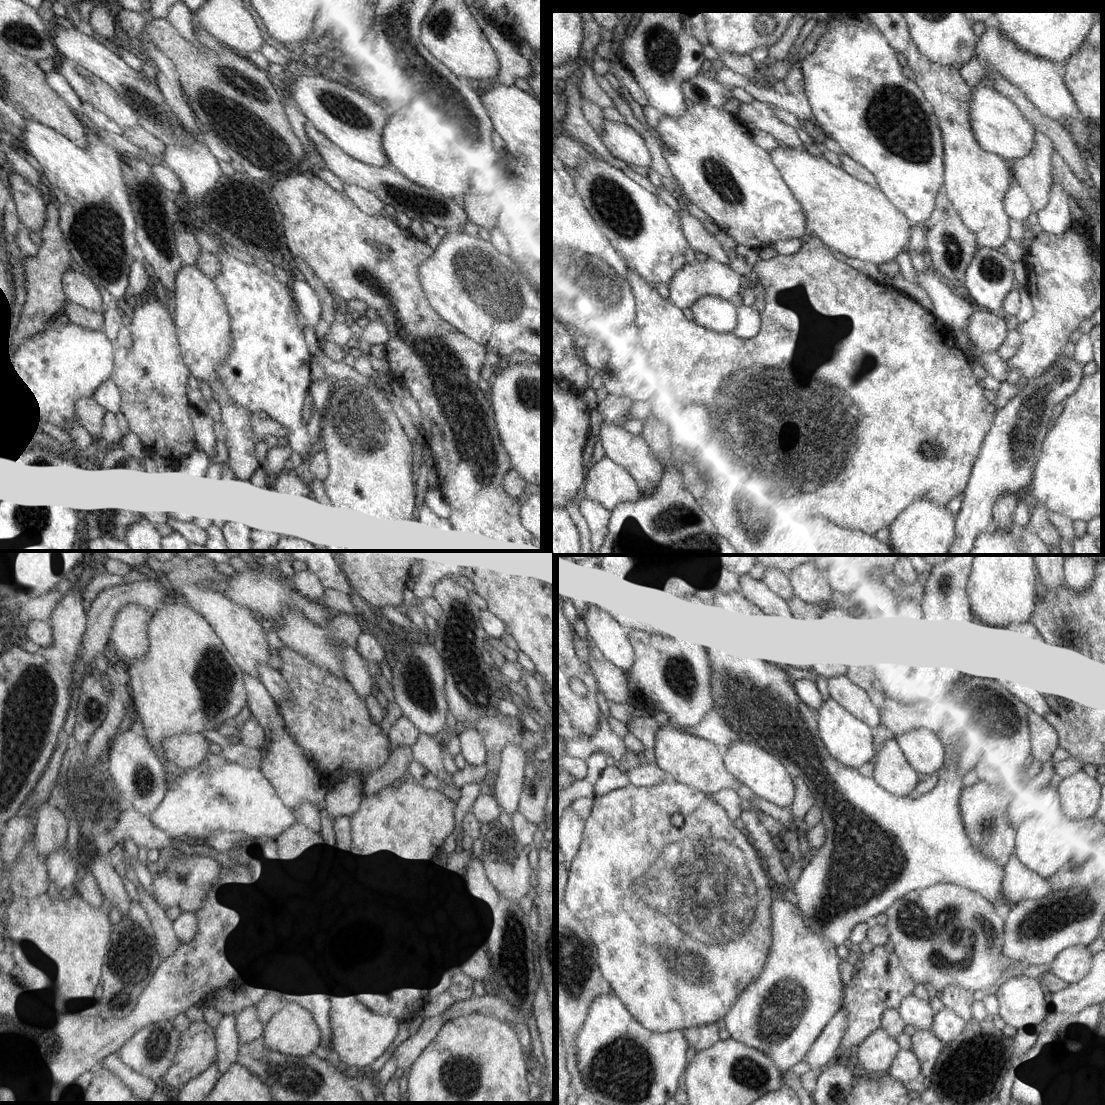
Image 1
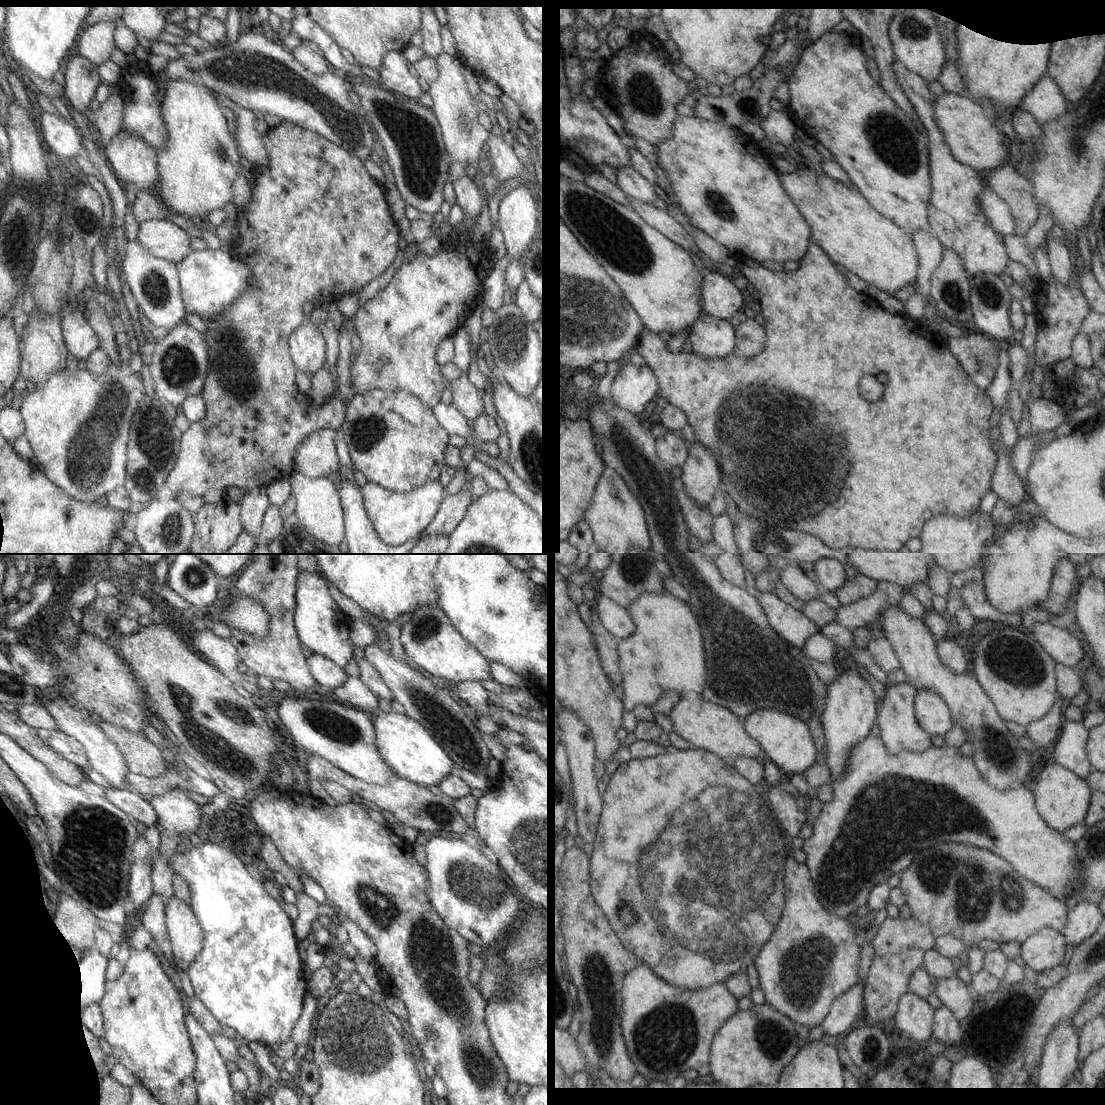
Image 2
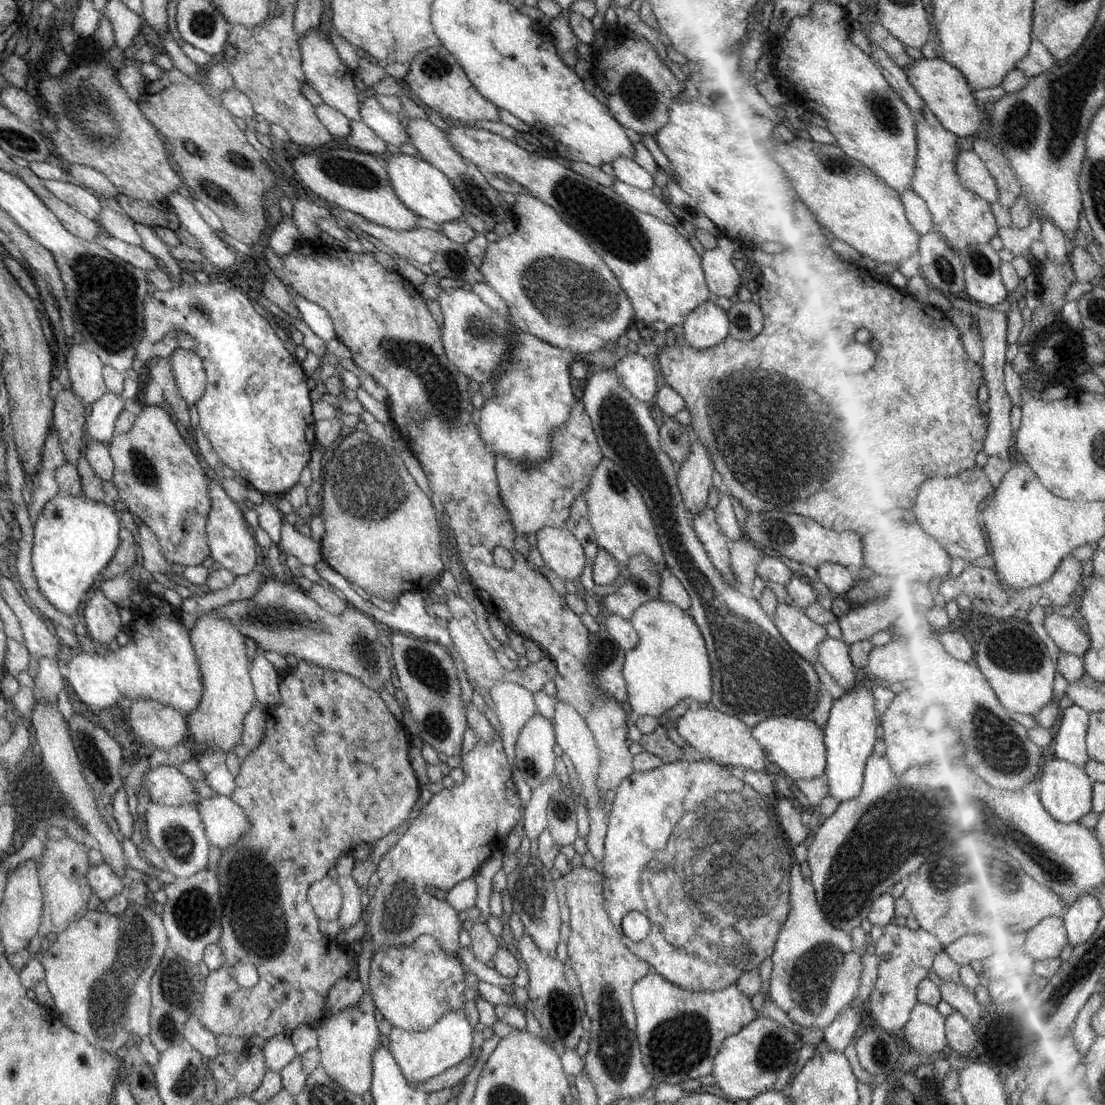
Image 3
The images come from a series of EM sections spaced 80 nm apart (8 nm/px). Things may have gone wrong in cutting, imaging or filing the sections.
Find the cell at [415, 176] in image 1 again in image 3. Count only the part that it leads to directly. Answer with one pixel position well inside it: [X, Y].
[425, 188]

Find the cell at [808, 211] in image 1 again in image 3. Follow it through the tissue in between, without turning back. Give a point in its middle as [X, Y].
[846, 197]

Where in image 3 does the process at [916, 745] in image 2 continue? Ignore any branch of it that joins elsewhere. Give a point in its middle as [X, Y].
[907, 746]

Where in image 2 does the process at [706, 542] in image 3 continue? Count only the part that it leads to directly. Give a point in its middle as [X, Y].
[699, 521]

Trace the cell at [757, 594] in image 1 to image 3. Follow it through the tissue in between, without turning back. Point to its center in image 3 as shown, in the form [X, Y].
[796, 629]

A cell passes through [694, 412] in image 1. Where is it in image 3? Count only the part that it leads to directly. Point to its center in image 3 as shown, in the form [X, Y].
[695, 479]

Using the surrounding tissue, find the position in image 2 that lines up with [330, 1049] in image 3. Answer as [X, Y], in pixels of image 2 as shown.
[305, 502]

